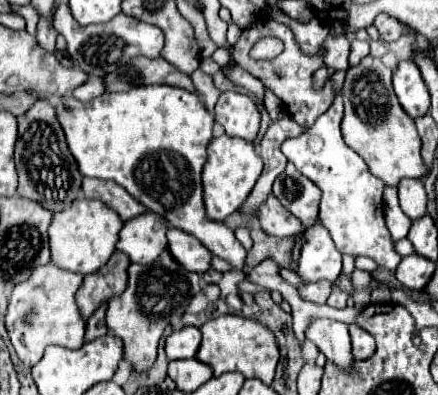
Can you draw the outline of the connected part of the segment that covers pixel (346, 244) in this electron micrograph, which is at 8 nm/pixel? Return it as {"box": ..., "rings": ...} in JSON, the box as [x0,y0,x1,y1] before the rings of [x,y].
{"box":[281,94,401,270],"rings":[[[339,94],[333,100],[331,108],[317,118],[317,122],[313,124],[313,128],[309,128],[303,136],[285,140],[283,146],[281,146],[281,150],[287,156],[287,160],[297,166],[297,170],[301,174],[305,174],[307,178],[311,178],[313,182],[319,184],[319,188],[323,192],[319,222],[323,224],[323,228],[329,230],[329,234],[331,234],[337,250],[343,252],[343,254],[351,254],[351,256],[359,256],[359,254],[369,256],[379,266],[395,270],[397,264],[399,264],[399,260],[401,260],[401,256],[393,250],[393,240],[391,240],[391,234],[389,234],[389,230],[385,226],[385,220],[383,220],[383,186],[385,184],[381,180],[377,180],[377,176],[373,176],[369,172],[369,168],[363,162],[363,158],[353,148],[349,148],[343,142],[343,136],[341,136],[341,130],[339,130],[341,118],[343,118],[343,100],[341,100],[341,94]]]}

